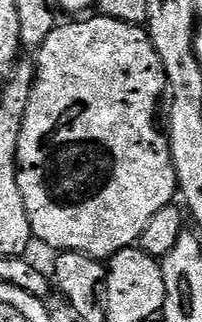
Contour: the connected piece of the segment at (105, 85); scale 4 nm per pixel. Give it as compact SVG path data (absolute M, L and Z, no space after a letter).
M105 16L90 17L66 20L70 22L63 21L55 26L48 40L44 40L44 44L36 51L34 87L18 141L18 187L20 196L24 200L24 212L28 212L31 235L37 241L39 238L44 245L51 246L54 252L71 250L99 260L109 260L122 250L131 249L141 239L144 228L148 228L148 220L152 220L152 216L156 216L160 208L171 205L175 201L178 194L178 177L170 155L169 137L164 133L163 127L162 130L158 127L158 101L161 98L163 101L168 87L162 61L150 42L150 35L141 25L133 26Z

